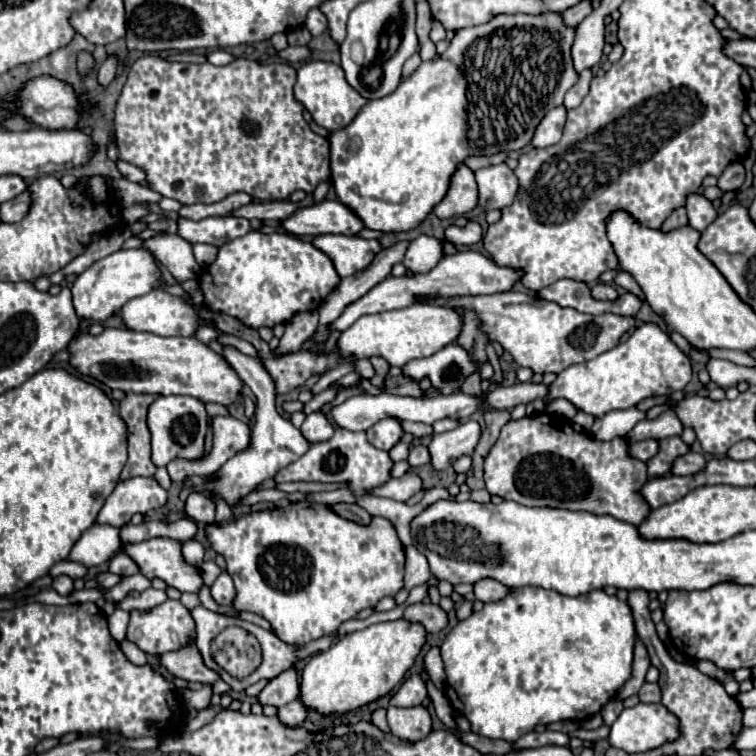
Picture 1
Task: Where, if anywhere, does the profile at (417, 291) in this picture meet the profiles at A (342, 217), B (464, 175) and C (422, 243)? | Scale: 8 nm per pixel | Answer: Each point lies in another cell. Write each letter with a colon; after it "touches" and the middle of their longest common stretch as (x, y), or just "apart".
A: apart
B: apart
C: touches (430, 269)

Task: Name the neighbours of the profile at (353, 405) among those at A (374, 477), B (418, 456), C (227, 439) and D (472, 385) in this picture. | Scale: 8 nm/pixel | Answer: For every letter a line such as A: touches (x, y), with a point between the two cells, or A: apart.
A: touches (350, 429)
B: apart
C: apart
D: touches (470, 394)

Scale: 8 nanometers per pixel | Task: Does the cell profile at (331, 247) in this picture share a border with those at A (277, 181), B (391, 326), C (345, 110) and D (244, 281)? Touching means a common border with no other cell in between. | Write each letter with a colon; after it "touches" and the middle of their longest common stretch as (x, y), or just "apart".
A: apart
B: apart
C: apart
D: touches (328, 258)

